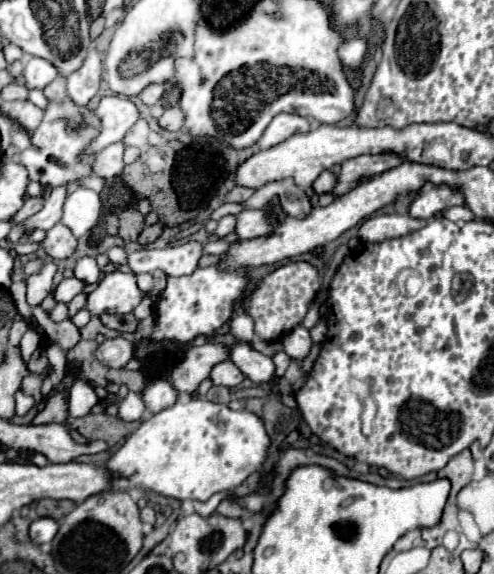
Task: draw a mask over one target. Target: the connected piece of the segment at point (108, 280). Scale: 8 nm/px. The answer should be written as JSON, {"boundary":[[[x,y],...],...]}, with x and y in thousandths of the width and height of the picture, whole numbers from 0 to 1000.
{"boundary":[[[229,472],[217,476],[188,507],[176,510],[172,535],[184,549],[265,545],[289,524],[289,507],[277,497],[277,479]]]}

